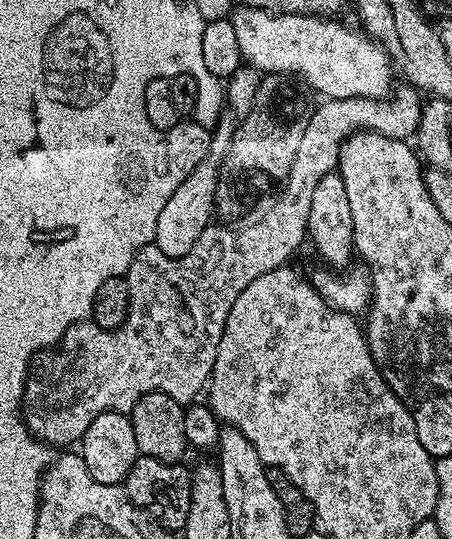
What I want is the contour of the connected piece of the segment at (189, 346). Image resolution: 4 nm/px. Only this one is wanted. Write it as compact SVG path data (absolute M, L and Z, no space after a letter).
M405 88L385 99L323 100L304 127L282 194L255 221L239 224L238 230L230 223L212 223L183 257L164 255L153 243L144 246L125 275L130 310L122 326L101 329L93 320L78 321L66 329L53 352L43 351L34 358L22 396L22 420L30 433L48 446L70 447L73 441L81 442L96 415L129 414L144 393L163 392L183 407L190 405L197 393L207 388L228 311L240 291L252 279L283 268L289 262L286 260L307 244L312 191L316 191L316 183L338 169L342 143L363 131L401 141L417 134L424 101L419 90Z

